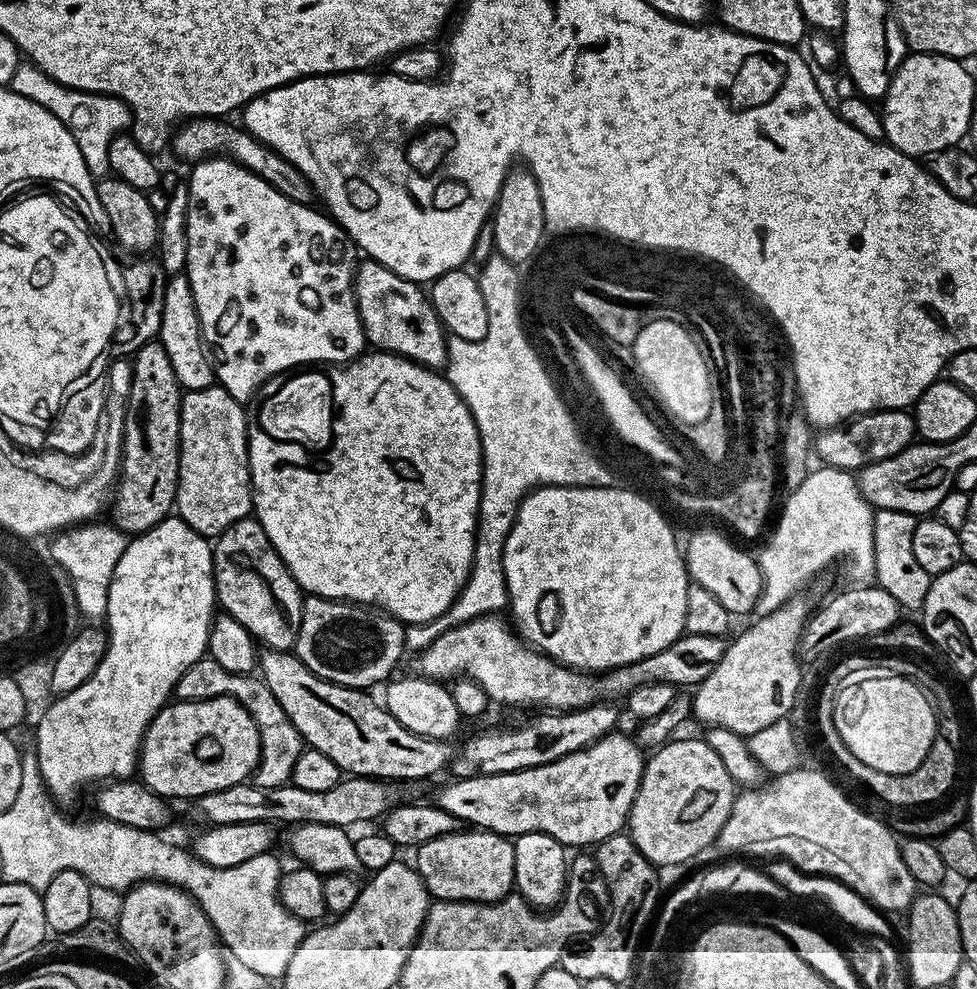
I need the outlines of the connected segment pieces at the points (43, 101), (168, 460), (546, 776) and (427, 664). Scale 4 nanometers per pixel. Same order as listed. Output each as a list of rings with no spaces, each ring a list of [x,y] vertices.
[[[22,62],[17,66],[10,87],[12,91],[22,94],[22,98],[38,102],[41,110],[45,113],[48,111],[68,131],[67,139],[78,142],[78,150],[82,150],[82,162],[86,162],[86,170],[93,178],[103,178],[111,173],[110,142],[115,136],[131,129],[133,122],[132,110],[126,102],[117,96],[62,86],[31,62]]]
[[[159,339],[143,344],[131,357],[130,361],[132,366],[132,385],[130,386],[128,396],[127,416],[124,420],[123,456],[120,462],[120,472],[114,485],[114,495],[110,500],[110,512],[112,508],[112,518],[110,520],[113,525],[127,534],[139,534],[150,530],[158,522],[169,519],[176,502],[176,487],[178,486],[178,474],[180,473],[180,398],[182,389],[178,378],[174,378],[174,366],[170,366],[170,357],[166,354],[163,346],[161,346]]]
[[[617,730],[608,733],[598,742],[594,742],[590,746],[586,746],[582,750],[578,750],[574,754],[566,754],[566,758],[558,758],[554,762],[550,762],[546,766],[534,766],[526,770],[518,770],[517,772],[507,772],[506,774],[494,774],[493,776],[479,776],[478,778],[466,778],[465,780],[453,779],[452,784],[448,784],[441,790],[437,796],[434,796],[434,802],[442,810],[446,810],[451,814],[457,822],[466,823],[468,826],[475,826],[480,830],[487,830],[489,832],[496,832],[500,836],[515,838],[522,834],[530,834],[531,832],[541,832],[542,834],[550,834],[556,841],[565,846],[571,844],[589,844],[595,846],[600,841],[617,835],[627,825],[628,815],[632,809],[634,798],[638,794],[638,786],[640,779],[644,773],[644,761],[646,759],[645,753],[642,751],[639,744],[631,735],[623,736],[623,731]]]
[[[499,615],[479,616],[473,620],[465,620],[458,626],[446,630],[430,646],[423,648],[415,657],[415,671],[426,680],[452,682],[457,678],[467,678],[482,686],[489,701],[500,704],[533,704],[536,710],[555,710],[557,712],[573,712],[591,704],[615,701],[615,696],[627,698],[638,686],[646,684],[674,684],[677,686],[695,686],[700,684],[722,662],[722,654],[726,647],[723,636],[710,634],[685,634],[679,636],[666,650],[658,650],[650,658],[642,658],[633,664],[624,664],[621,668],[609,668],[607,672],[593,674],[578,668],[568,668],[557,660],[551,660],[543,652],[529,646],[513,629],[507,619]]]

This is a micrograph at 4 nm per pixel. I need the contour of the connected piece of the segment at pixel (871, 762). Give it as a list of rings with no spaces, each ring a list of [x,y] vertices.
[[[869,675],[860,684],[860,709],[852,717],[840,716],[842,742],[862,764],[886,774],[906,774],[926,758],[926,750],[938,739],[937,709],[928,692],[907,676]]]

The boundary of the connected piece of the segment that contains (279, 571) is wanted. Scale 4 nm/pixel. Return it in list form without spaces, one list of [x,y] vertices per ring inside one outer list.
[[[239,520],[215,537],[212,577],[219,607],[242,622],[253,640],[265,649],[288,650],[295,645],[304,605],[302,589],[282,562],[278,550],[274,550],[270,538],[266,538],[266,530],[262,530],[259,520]]]

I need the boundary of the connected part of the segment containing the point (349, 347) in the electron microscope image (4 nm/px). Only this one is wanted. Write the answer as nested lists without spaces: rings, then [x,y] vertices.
[[[209,158],[201,160],[195,165],[196,168],[192,172],[192,177],[186,180],[188,186],[188,217],[186,218],[186,238],[188,239],[188,266],[186,275],[190,282],[190,290],[194,290],[194,306],[198,306],[198,318],[200,319],[200,332],[204,336],[205,345],[210,353],[212,361],[212,371],[214,373],[214,380],[219,387],[226,389],[230,394],[230,398],[234,398],[239,404],[247,405],[259,393],[259,390],[267,380],[271,380],[273,376],[281,375],[285,372],[291,372],[293,368],[301,367],[305,364],[327,364],[329,366],[343,366],[350,360],[355,360],[357,356],[365,351],[366,341],[364,339],[364,327],[360,321],[358,314],[358,306],[356,305],[356,289],[354,287],[354,277],[358,267],[357,257],[352,257],[354,253],[353,245],[350,243],[344,229],[332,219],[331,216],[325,214],[323,211],[315,212],[315,207],[307,204],[299,204],[290,198],[286,198],[286,194],[278,194],[278,190],[274,190],[274,186],[270,186],[270,182],[266,182],[262,178],[258,178],[258,174],[250,174],[250,170],[246,170],[240,164],[235,164],[232,160],[227,158]]]

